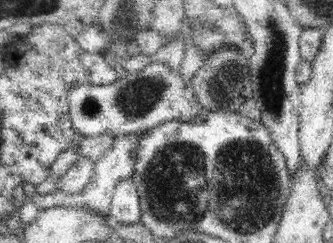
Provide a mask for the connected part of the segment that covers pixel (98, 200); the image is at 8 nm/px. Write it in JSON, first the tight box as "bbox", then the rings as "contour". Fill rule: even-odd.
{"bbox":[26,133,143,218],"contour":[[[133,133],[129,135],[123,135],[116,138],[113,147],[99,160],[94,162],[94,172],[90,181],[86,184],[81,192],[77,194],[63,193],[58,189],[53,193],[39,194],[35,192],[30,197],[27,197],[26,202],[35,204],[40,210],[54,208],[54,207],[75,207],[83,208],[89,211],[95,211],[103,215],[103,217],[111,218],[112,202],[111,194],[116,187],[116,184],[123,179],[129,179],[134,169],[135,153],[137,149],[137,142],[143,138],[143,133]]]}

